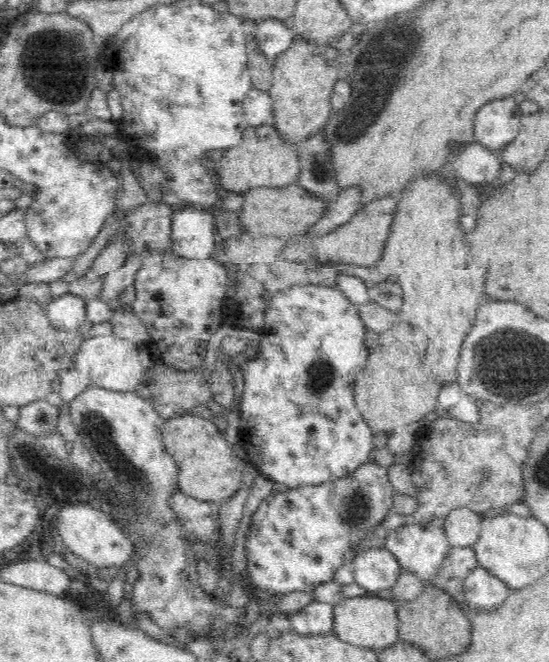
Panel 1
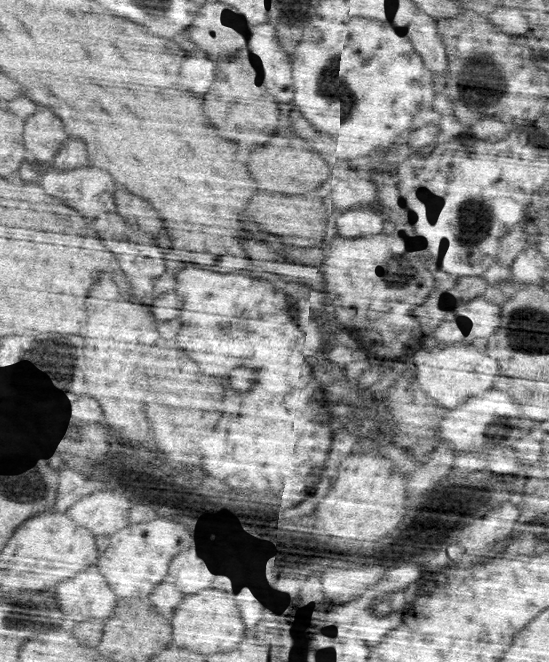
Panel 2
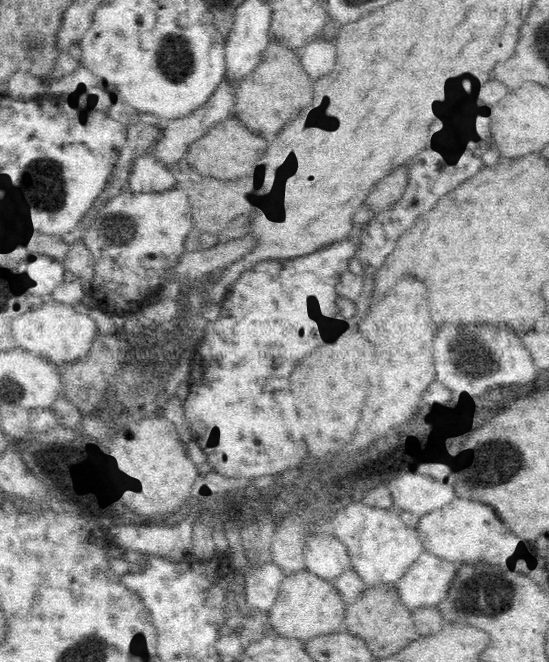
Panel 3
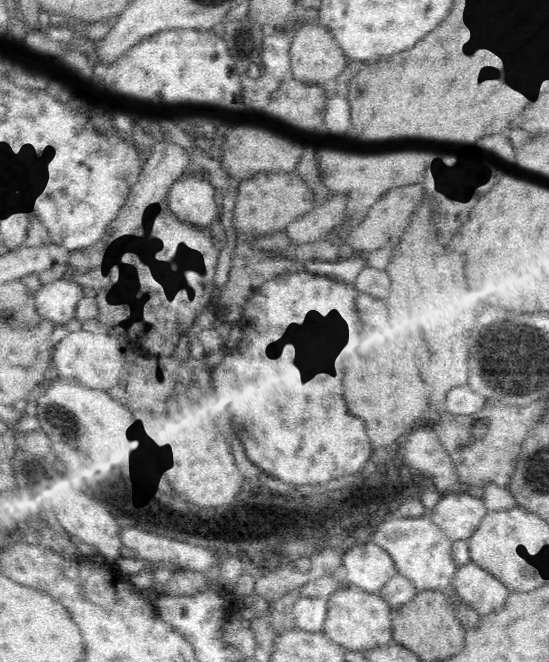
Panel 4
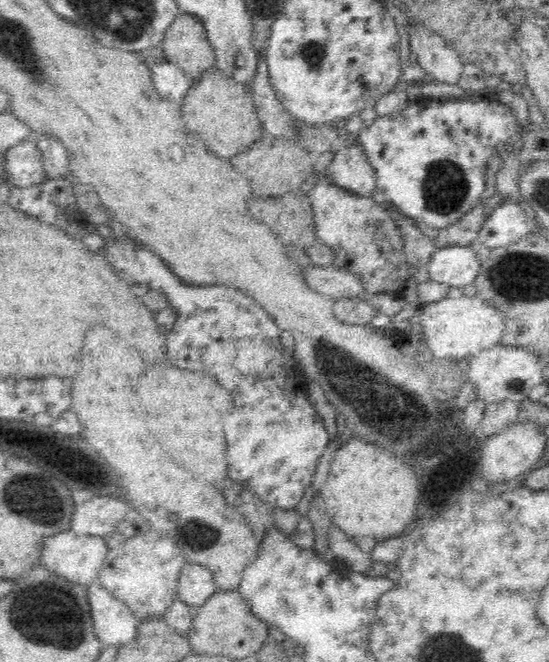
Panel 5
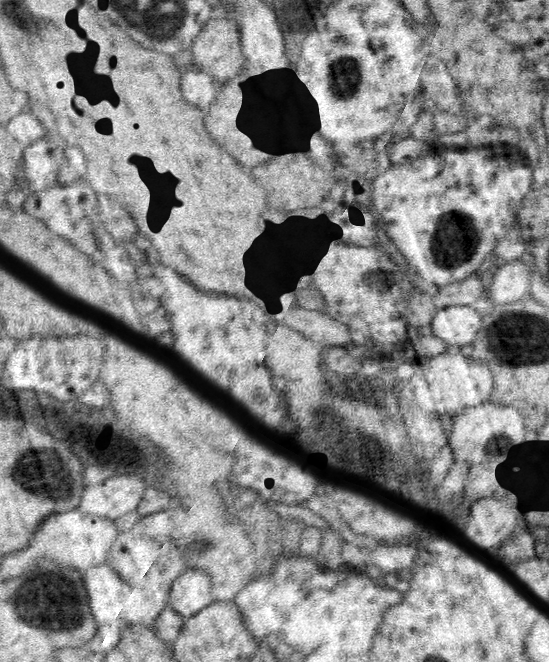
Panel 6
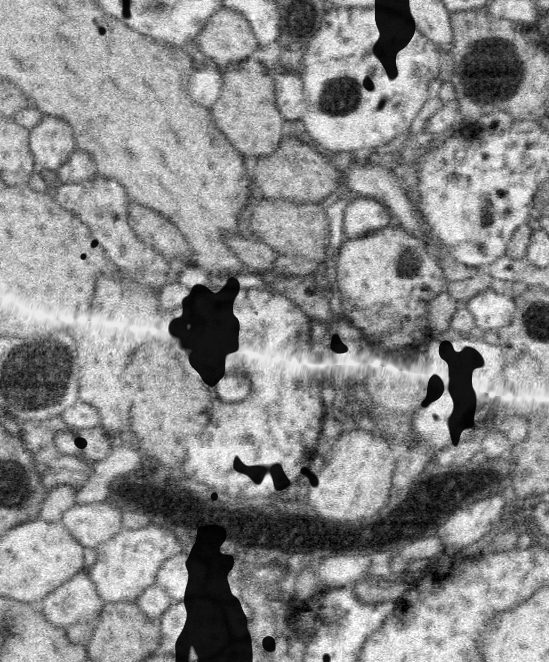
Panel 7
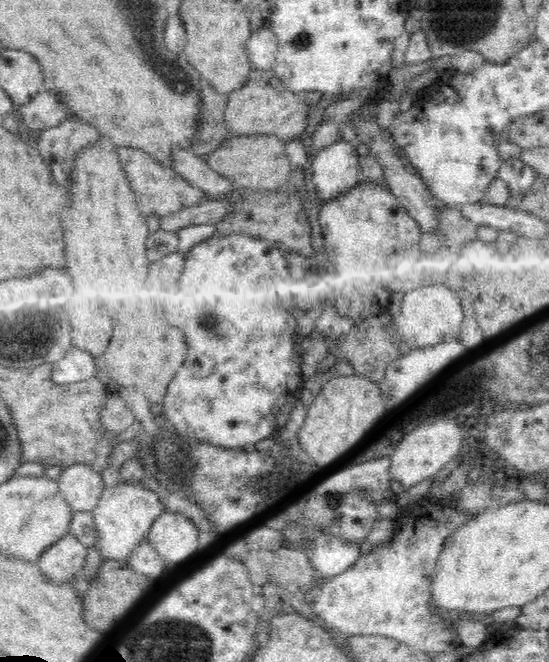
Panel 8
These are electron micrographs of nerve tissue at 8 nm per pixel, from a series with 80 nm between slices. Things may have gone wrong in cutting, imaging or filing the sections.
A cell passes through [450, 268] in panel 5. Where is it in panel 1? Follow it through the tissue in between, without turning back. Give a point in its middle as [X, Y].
[69, 313]

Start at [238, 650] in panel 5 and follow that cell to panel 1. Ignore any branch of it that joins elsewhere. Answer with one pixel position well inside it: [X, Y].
[372, 622]

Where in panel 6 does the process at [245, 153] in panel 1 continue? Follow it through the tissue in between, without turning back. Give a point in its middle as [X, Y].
[293, 181]

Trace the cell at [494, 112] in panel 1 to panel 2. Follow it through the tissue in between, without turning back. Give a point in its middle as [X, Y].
[42, 135]

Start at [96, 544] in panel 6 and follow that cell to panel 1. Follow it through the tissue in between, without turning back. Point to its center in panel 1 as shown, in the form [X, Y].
[517, 548]

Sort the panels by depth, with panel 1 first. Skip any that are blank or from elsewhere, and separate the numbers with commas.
1, 8, 4, 7, 2, 3, 6, 5

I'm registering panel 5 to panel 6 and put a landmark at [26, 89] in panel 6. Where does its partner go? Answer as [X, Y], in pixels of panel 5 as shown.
[0, 90]

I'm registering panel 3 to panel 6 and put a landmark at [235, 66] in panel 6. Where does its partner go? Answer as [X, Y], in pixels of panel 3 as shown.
[281, 39]

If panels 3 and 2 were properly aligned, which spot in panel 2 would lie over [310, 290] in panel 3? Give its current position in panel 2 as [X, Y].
[206, 308]

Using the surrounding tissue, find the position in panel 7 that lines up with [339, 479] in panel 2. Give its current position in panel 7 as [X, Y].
[331, 465]

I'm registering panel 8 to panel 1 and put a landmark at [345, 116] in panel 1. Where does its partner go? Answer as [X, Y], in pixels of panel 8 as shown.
[172, 61]

